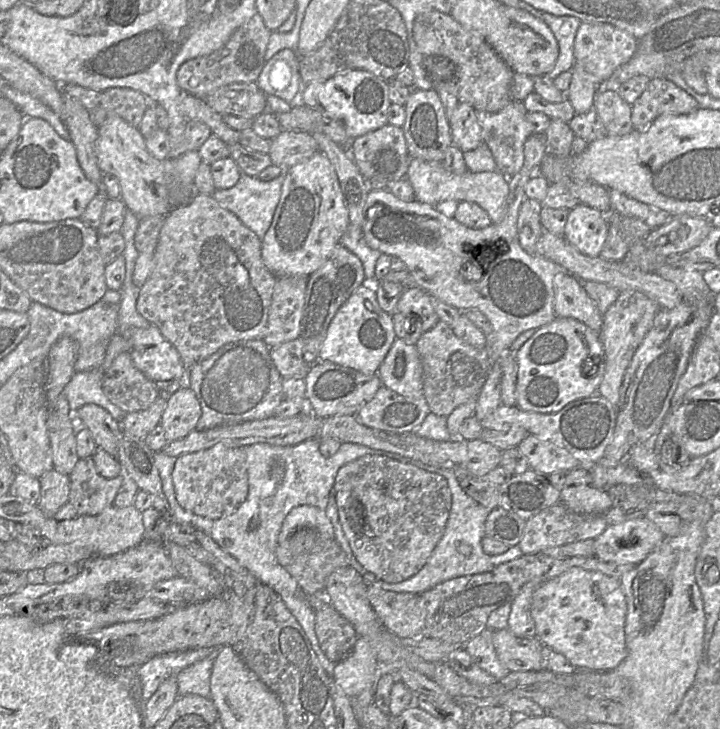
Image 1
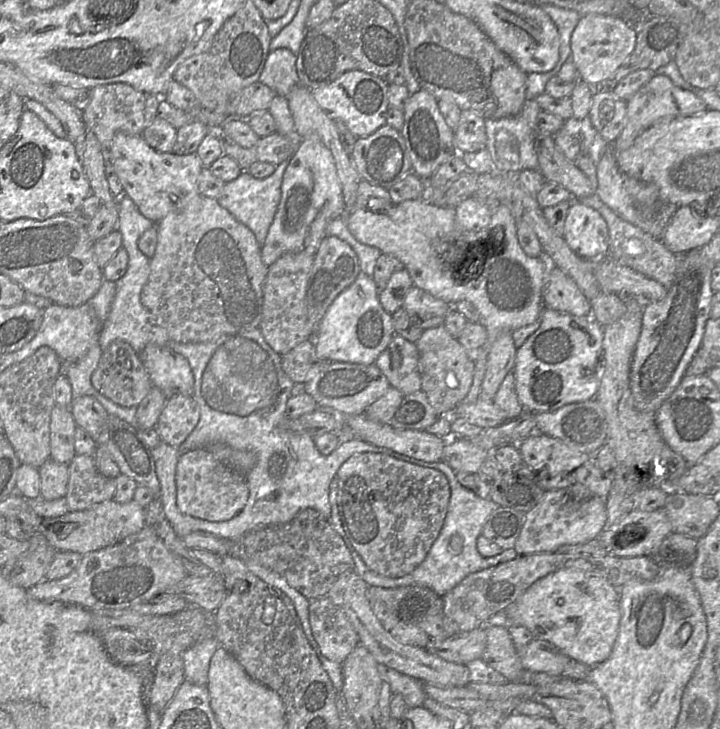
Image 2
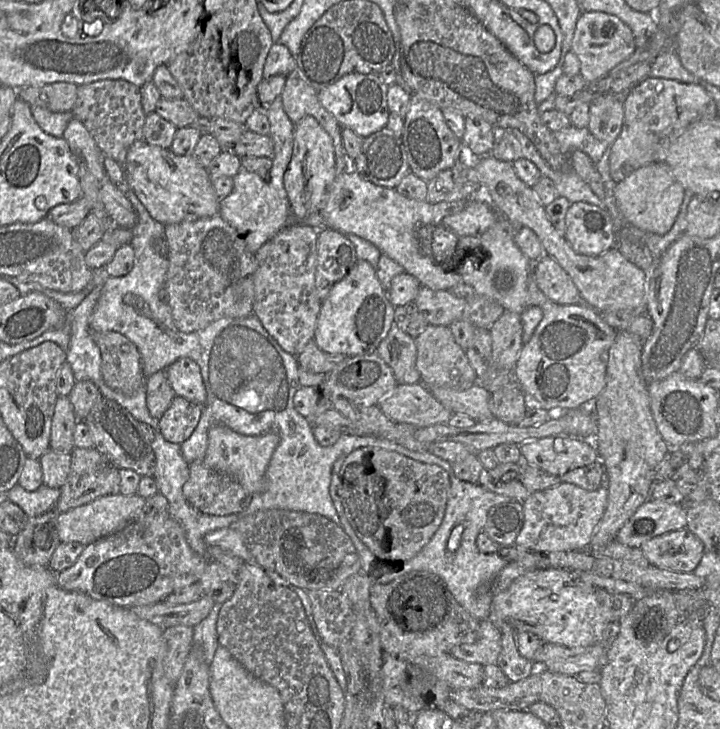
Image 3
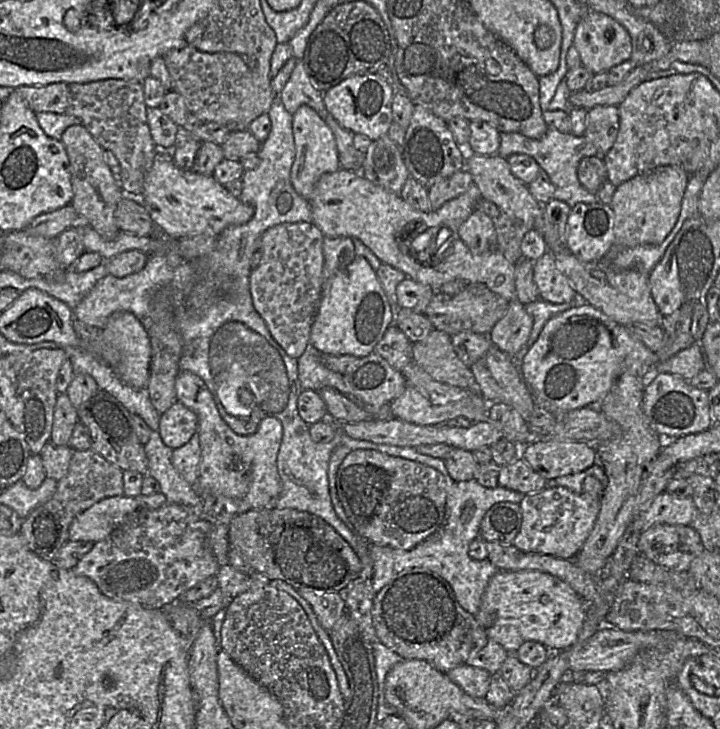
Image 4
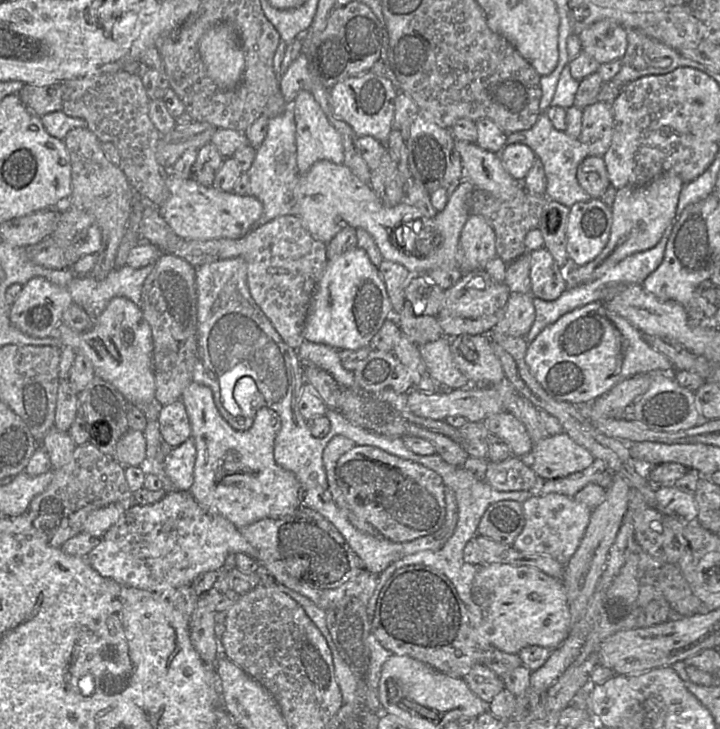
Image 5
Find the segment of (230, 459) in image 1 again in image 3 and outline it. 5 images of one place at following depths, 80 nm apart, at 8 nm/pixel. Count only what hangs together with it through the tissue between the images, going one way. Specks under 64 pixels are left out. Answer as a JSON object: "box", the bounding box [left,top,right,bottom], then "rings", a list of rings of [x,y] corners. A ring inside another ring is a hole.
{"box":[183,461,251,516],"rings":[[[203,461],[189,464],[189,478],[183,485],[186,500],[202,513],[225,516],[242,512],[251,495],[231,476],[207,467]]]}

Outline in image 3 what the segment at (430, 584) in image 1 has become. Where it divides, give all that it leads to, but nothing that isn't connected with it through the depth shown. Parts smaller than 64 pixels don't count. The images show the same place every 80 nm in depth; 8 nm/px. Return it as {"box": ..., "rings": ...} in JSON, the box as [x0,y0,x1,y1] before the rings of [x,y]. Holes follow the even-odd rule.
{"box":[343,438,511,620],"rings":[[[379,438],[379,443],[377,443],[377,446],[375,447],[399,453],[400,455],[403,455],[405,457],[411,458],[413,460],[416,460],[424,464],[437,465],[441,467],[444,471],[448,473],[450,487],[449,487],[448,500],[446,504],[446,510],[441,525],[434,533],[434,535],[431,537],[430,541],[413,558],[403,563],[395,564],[379,560],[357,537],[351,525],[349,523],[343,524],[345,532],[348,534],[350,541],[353,543],[360,557],[361,561],[360,571],[362,571],[371,579],[371,583],[377,583],[377,584],[389,583],[394,579],[398,578],[399,576],[401,576],[402,574],[413,570],[425,570],[432,572],[434,574],[439,575],[444,580],[448,589],[454,596],[455,600],[464,609],[466,609],[474,618],[478,620],[488,619],[490,614],[491,601],[493,598],[491,592],[489,591],[489,583],[502,570],[502,568],[505,565],[507,565],[508,561],[505,560],[503,557],[501,557],[498,553],[492,553],[492,554],[481,553],[477,549],[476,538],[478,534],[483,531],[486,517],[490,508],[502,502],[509,502],[511,501],[511,498],[505,495],[493,493],[482,487],[480,484],[473,484],[456,478],[452,470],[451,464],[448,461],[443,460],[438,456],[435,456],[434,454],[431,454],[429,451],[421,451],[421,452],[411,451],[399,444],[396,444],[393,441],[384,438]]]}

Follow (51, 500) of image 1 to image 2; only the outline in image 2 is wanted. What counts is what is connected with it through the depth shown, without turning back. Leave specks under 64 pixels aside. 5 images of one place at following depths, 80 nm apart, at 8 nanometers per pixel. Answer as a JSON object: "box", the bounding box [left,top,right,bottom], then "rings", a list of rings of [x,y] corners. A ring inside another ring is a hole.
{"box":[39,458,69,501],"rings":[[[50,458],[39,468],[40,496],[43,499],[50,501],[65,497],[69,481],[68,466]]]}

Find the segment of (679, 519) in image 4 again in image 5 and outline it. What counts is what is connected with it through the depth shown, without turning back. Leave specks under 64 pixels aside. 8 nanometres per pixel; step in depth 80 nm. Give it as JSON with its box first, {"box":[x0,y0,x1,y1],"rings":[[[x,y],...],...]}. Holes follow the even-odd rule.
{"box":[656,485,698,522],"rings":[[[674,485],[656,487],[656,509],[667,516],[676,516],[684,522],[697,522],[698,509],[694,498],[694,494],[686,493]]]}

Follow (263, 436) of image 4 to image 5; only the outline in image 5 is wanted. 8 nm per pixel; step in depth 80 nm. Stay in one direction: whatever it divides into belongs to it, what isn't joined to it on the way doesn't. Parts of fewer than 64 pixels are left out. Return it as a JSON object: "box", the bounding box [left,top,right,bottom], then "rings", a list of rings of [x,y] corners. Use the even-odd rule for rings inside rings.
{"box":[183,381,301,529],"rings":[[[192,381],[184,390],[183,401],[192,427],[196,444],[194,483],[190,493],[204,509],[219,514],[241,529],[264,518],[280,518],[301,507],[301,486],[296,476],[281,466],[274,458],[274,441],[281,428],[280,416],[273,410],[262,407],[256,414],[249,430],[235,430],[217,409],[212,390]]]}

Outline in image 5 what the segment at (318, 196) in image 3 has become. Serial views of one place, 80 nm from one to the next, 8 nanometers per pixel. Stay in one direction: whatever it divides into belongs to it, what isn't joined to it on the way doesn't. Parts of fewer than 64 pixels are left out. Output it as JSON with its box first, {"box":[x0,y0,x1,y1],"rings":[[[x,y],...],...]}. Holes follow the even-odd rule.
{"box":[293,90,344,175],"rings":[[[301,90],[293,102],[296,123],[297,168],[299,175],[305,174],[314,163],[329,160],[335,164],[343,164],[344,149],[340,134],[328,120],[313,94]]]}

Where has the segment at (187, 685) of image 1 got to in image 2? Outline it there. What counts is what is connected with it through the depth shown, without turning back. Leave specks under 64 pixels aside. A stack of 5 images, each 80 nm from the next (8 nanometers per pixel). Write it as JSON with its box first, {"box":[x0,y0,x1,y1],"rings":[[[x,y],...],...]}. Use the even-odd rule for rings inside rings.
{"box":[183,638,219,686],"rings":[[[217,638],[203,639],[183,652],[184,680],[207,686],[211,658],[219,647]]]}

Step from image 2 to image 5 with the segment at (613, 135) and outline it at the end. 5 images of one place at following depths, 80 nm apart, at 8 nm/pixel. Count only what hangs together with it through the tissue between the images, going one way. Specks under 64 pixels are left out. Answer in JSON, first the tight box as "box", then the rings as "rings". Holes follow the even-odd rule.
{"box":[577,102,614,156],"rings":[[[595,102],[583,109],[582,130],[577,138],[586,148],[589,156],[604,156],[608,151],[614,128],[612,103]]]}

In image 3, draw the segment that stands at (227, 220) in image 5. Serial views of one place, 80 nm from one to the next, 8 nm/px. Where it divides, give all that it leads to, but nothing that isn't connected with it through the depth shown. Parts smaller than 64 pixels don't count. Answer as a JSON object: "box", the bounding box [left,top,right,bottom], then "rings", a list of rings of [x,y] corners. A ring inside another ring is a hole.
{"box":[124,139,220,225],"rings":[[[144,139],[135,141],[128,149],[124,170],[124,182],[132,190],[149,215],[163,225],[193,221],[210,217],[220,210],[220,198],[210,181],[208,169],[201,166],[194,156],[178,156],[170,149],[149,145]]]}

